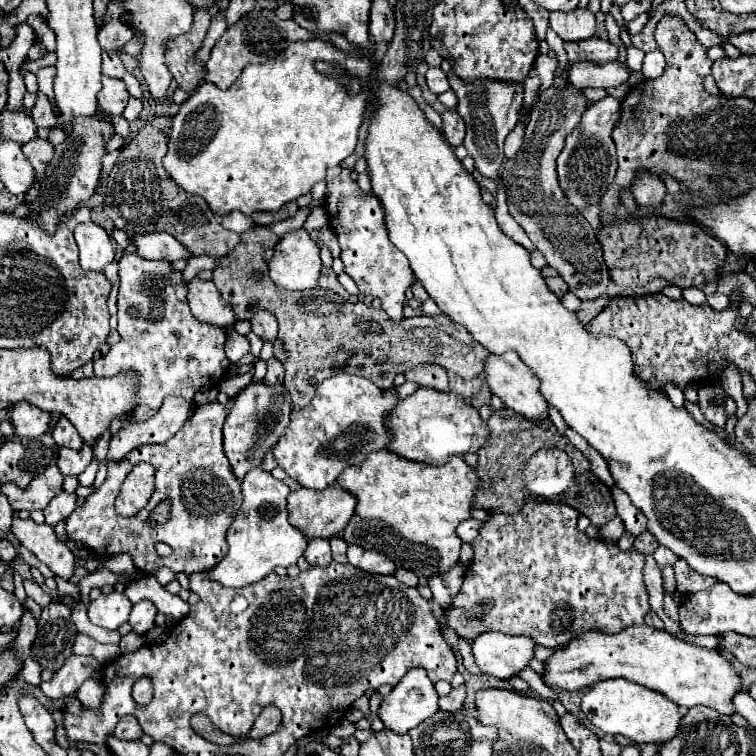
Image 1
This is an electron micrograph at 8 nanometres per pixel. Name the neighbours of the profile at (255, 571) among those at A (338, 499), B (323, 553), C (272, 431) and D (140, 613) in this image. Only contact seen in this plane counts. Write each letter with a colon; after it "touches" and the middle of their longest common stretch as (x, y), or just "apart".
A: touches (290, 520)
B: touches (306, 547)
C: touches (249, 471)
D: apart

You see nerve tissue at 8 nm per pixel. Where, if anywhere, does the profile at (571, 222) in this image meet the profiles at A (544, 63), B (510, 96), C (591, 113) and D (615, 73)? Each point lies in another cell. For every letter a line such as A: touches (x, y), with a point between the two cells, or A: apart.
A: touches (544, 92)
B: touches (500, 169)
C: touches (556, 168)
D: touches (574, 87)

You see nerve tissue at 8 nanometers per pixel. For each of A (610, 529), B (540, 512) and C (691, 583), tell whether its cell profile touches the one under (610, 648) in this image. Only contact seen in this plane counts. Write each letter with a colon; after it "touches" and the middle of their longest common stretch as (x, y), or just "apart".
A: apart
B: touches (602, 631)
C: apart

